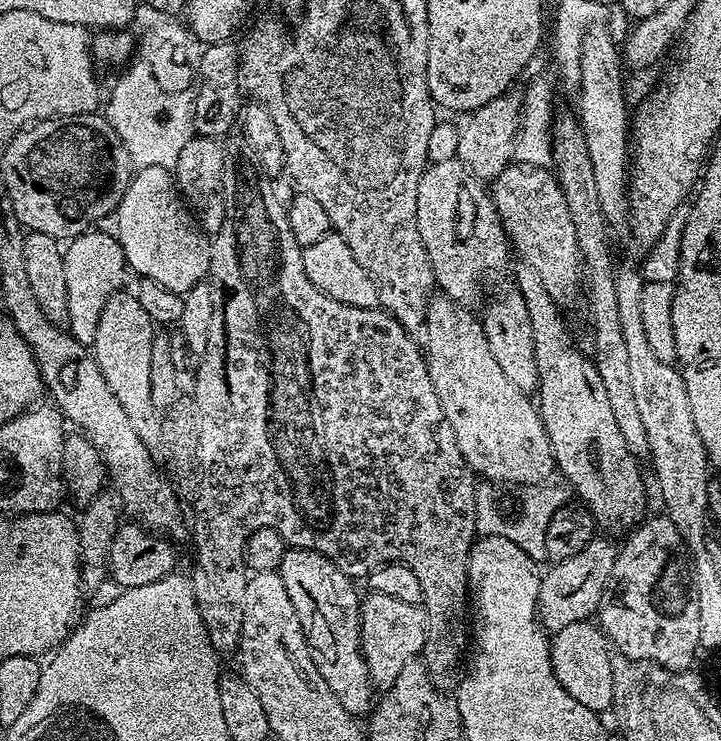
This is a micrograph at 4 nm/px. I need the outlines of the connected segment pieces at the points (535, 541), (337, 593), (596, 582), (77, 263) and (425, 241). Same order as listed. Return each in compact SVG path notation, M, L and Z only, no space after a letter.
M482 482L476 489L475 506L475 526L479 535L506 537L508 541L514 542L527 556L537 562L543 561L547 557L545 550L546 527L550 524L550 519L558 509L565 507L572 498L572 491L569 485L559 482L545 482L540 485L533 485L528 496L522 500L522 508L517 518L506 518L500 510L500 506L494 494L495 487L488 482Z
M289 547L282 554L278 571L286 594L290 594L290 602L294 602L294 610L298 610L308 647L318 657L326 686L334 690L345 711L354 718L363 717L373 707L374 685L368 677L368 667L360 649L361 597L356 596L356 588L352 585L355 583L331 560L309 548Z
M594 538L585 548L578 550L578 554L553 563L553 568L541 575L536 611L541 625L549 633L570 626L570 622L588 620L597 615L602 590L610 578L610 570L614 570L617 551L615 543L612 545L608 540Z
M89 230L83 232L81 236L71 237L63 249L64 267L62 271L66 274L66 298L68 299L68 321L66 324L75 340L85 346L91 345L92 339L96 337L102 306L123 285L120 283L124 280L124 272L126 273L124 248L120 245L119 239L111 231L109 231L110 233L96 231L100 230Z
M458 158L440 162L438 170L440 178L429 175L421 181L423 192L417 198L418 234L422 246L426 246L426 254L434 270L436 288L450 299L472 306L480 296L480 283L483 282L484 275L494 271L495 268L507 266L510 241L496 213L491 193Z

